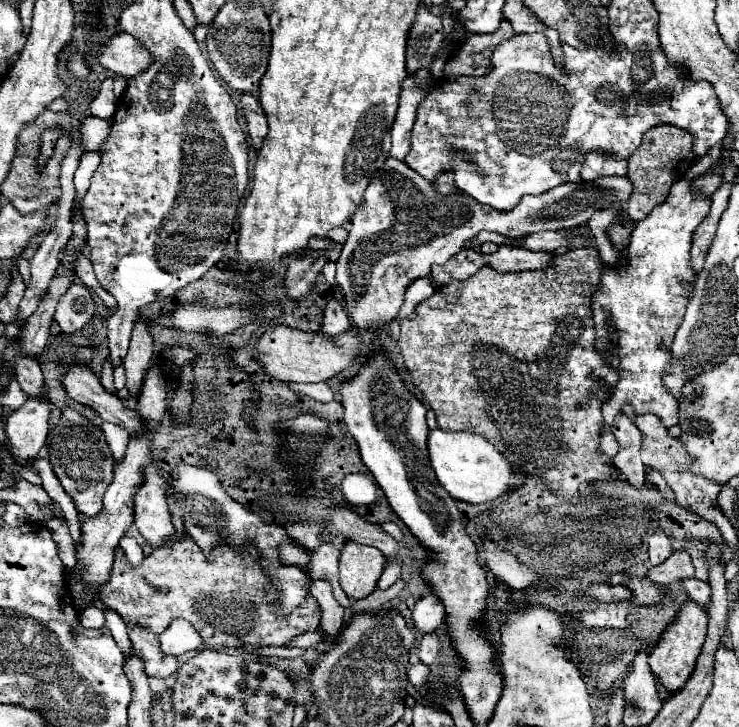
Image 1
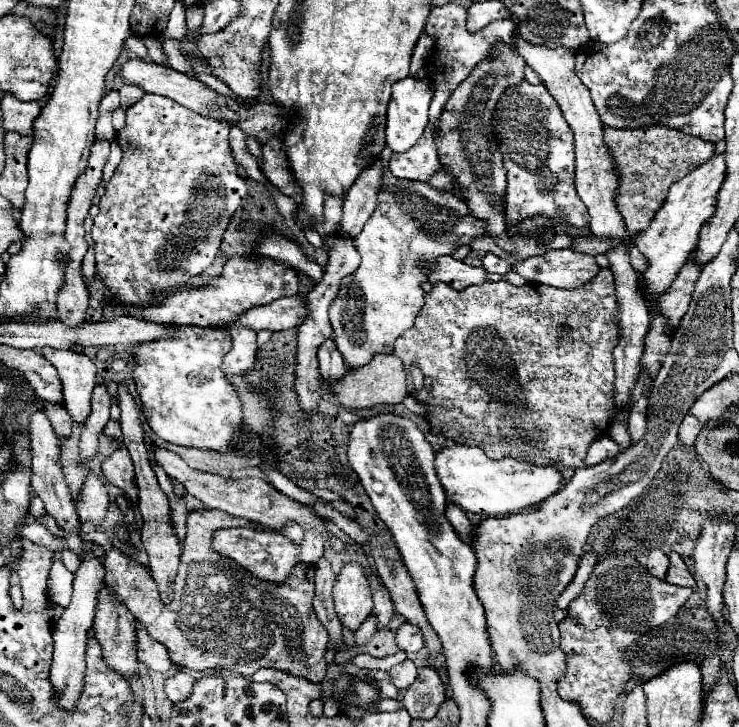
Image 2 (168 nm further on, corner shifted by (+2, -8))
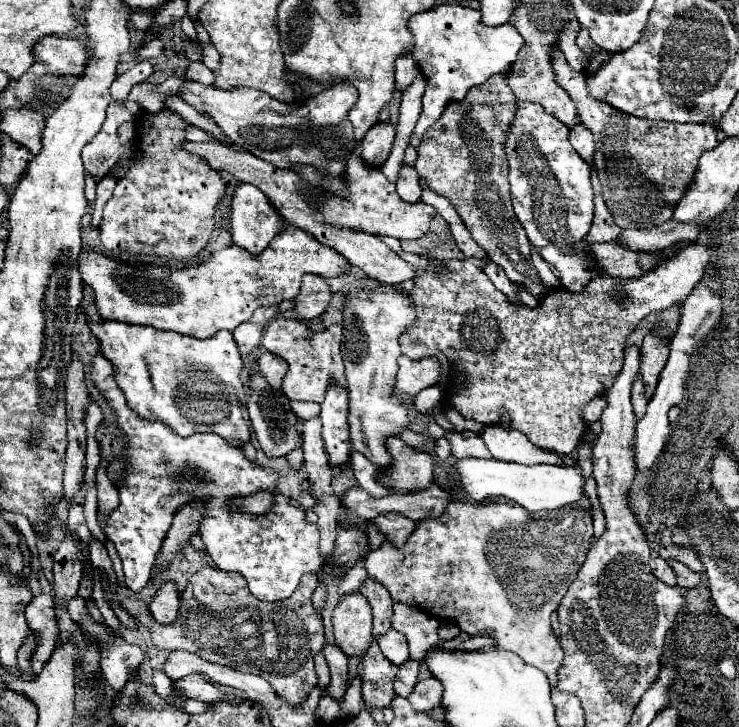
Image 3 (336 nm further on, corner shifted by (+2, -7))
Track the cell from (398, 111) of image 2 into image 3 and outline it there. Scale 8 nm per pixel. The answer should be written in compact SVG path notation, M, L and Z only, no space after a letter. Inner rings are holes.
M409 54L401 56L397 60L397 64L395 64L395 86L397 86L397 90L401 94L411 86L413 78L417 76L417 72L419 72L419 68L417 68L417 64L413 62L413 58Z

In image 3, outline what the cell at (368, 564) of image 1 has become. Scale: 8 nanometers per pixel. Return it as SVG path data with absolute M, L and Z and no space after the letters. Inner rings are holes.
M361 592L339 598L333 610L333 632L337 646L347 656L363 656L371 644L371 608Z

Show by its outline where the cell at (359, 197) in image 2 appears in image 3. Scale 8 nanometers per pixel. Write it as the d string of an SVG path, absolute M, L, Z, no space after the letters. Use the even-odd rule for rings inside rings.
M389 122L375 124L361 142L361 148L359 148L361 158L373 168L381 168L391 154L393 140L395 140L395 128Z

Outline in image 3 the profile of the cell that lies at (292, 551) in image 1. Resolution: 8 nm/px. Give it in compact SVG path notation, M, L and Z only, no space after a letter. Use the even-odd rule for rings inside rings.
M203 564L187 582L181 594L177 620L173 620L173 624L157 624L149 606L135 596L125 598L123 608L149 628L155 648L185 650L203 660L231 666L245 674L263 676L283 700L289 704L301 704L311 688L317 686L313 658L321 652L325 640L323 620L311 606L315 586L317 576L307 572L293 596L279 600L277 604L269 604L257 600L249 592L241 574L221 572L217 566Z

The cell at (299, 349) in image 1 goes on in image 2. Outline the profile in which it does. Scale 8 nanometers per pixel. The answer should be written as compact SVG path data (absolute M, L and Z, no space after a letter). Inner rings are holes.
M377 355L371 363L363 365L361 369L347 371L347 375L341 381L333 383L331 393L347 409L365 409L365 407L373 407L373 405L379 405L379 403L393 403L395 405L395 403L403 403L403 399L407 395L413 395L413 393L421 391L423 373L421 373L421 369L417 365L411 365L411 379L413 379L413 389L409 393L407 369L405 369L403 361L397 355Z

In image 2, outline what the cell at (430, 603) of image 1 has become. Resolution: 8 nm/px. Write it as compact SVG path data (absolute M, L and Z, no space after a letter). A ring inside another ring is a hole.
M403 623L397 633L395 633L395 643L399 649L411 653L411 651L419 651L425 647L423 643L423 635L419 631L419 627L415 625L409 625L409 623Z

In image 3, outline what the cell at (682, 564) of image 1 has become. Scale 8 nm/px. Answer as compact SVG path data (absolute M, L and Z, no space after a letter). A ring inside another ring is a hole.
M673 560L673 562L669 562L669 564L671 564L671 568L673 568L675 574L677 574L677 586L679 586L681 590L693 588L693 586L697 586L697 584L701 582L701 574L689 570L685 564L681 564L681 562L677 562L677 560Z

